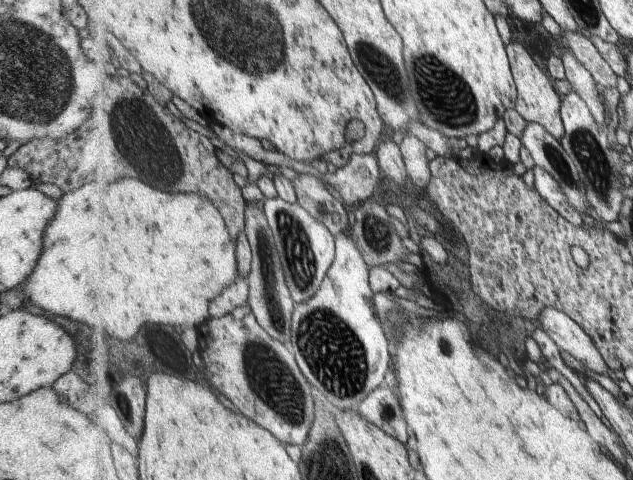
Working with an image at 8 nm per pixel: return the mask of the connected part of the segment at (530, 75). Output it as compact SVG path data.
M509 41L506 49L510 55L510 63L514 71L514 79L518 83L518 101L516 109L521 116L529 123L541 123L555 138L561 140L565 136L566 130L562 119L562 96L557 95L557 90L553 86L553 80L543 72L533 56L527 52L527 48L521 42Z

